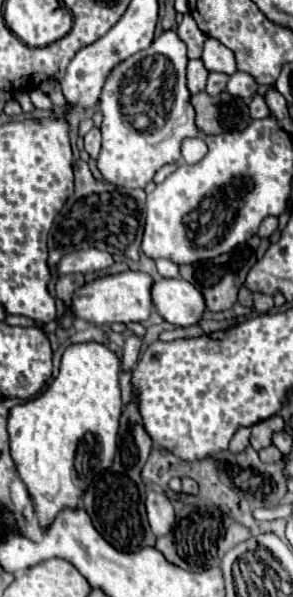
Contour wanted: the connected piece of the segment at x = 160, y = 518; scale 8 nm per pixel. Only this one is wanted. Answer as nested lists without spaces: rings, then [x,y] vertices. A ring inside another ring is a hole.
[[[162,492],[148,494],[146,512],[148,512],[148,522],[152,526],[152,532],[156,536],[168,534],[168,530],[172,528],[172,522],[174,522],[174,506],[166,498],[166,494],[162,494]]]

